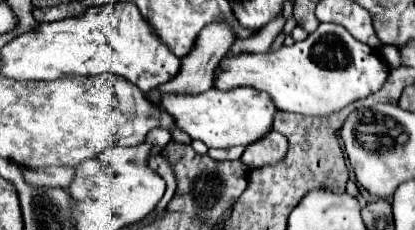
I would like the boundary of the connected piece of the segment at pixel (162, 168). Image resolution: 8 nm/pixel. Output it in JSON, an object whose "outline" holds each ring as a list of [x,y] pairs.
{"outline":[[[161,155],[149,157],[149,165],[151,165],[151,169],[155,169],[155,171],[165,179],[165,183],[167,183],[167,191],[165,191],[163,199],[159,201],[159,205],[157,205],[157,209],[155,209],[155,211],[163,211],[163,209],[167,207],[167,203],[171,201],[171,197],[173,197],[173,193],[175,193],[175,187],[177,187],[175,177],[173,177],[173,169],[171,169],[171,165],[169,165]]]}

